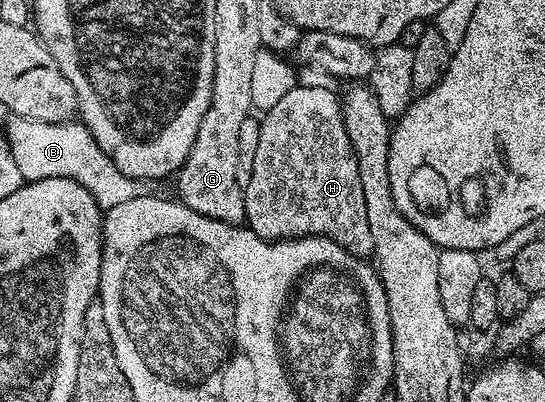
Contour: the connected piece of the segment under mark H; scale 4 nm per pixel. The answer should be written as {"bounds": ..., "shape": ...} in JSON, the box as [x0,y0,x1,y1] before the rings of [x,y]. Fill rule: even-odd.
{"bounds":[243,84,373,256],"shape":[[[297,84],[283,100],[275,107],[264,111],[260,119],[259,148],[255,152],[255,164],[251,168],[251,180],[243,188],[245,191],[245,222],[248,229],[255,231],[260,238],[280,240],[283,238],[307,238],[316,236],[319,238],[330,238],[335,240],[347,252],[358,256],[369,256],[373,252],[373,241],[371,240],[371,227],[367,225],[367,200],[363,196],[363,180],[359,178],[359,164],[355,148],[351,144],[351,136],[347,134],[345,117],[341,111],[342,99],[337,98],[325,86],[303,86]]]}

